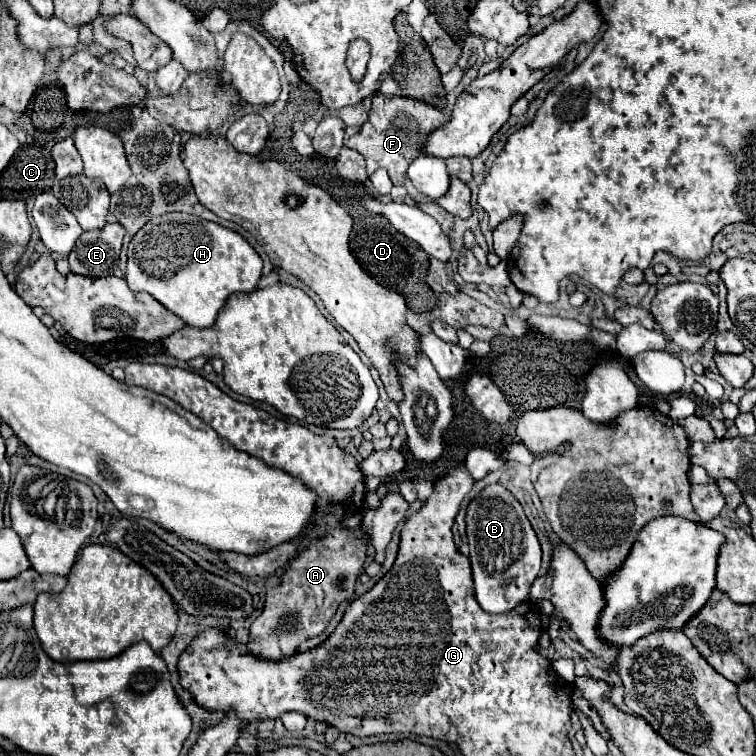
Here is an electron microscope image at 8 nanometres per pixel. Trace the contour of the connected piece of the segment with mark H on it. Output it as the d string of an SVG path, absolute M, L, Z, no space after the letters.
M193 215L149 219L131 239L127 257L129 289L153 295L191 327L211 327L229 295L257 289L263 269L261 257L239 233Z

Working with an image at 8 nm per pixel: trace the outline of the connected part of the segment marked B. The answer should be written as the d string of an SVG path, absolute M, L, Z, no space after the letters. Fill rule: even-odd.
M487 485L475 499L471 499L465 523L475 599L481 609L497 615L527 601L531 585L539 575L541 547L521 503L503 485Z

